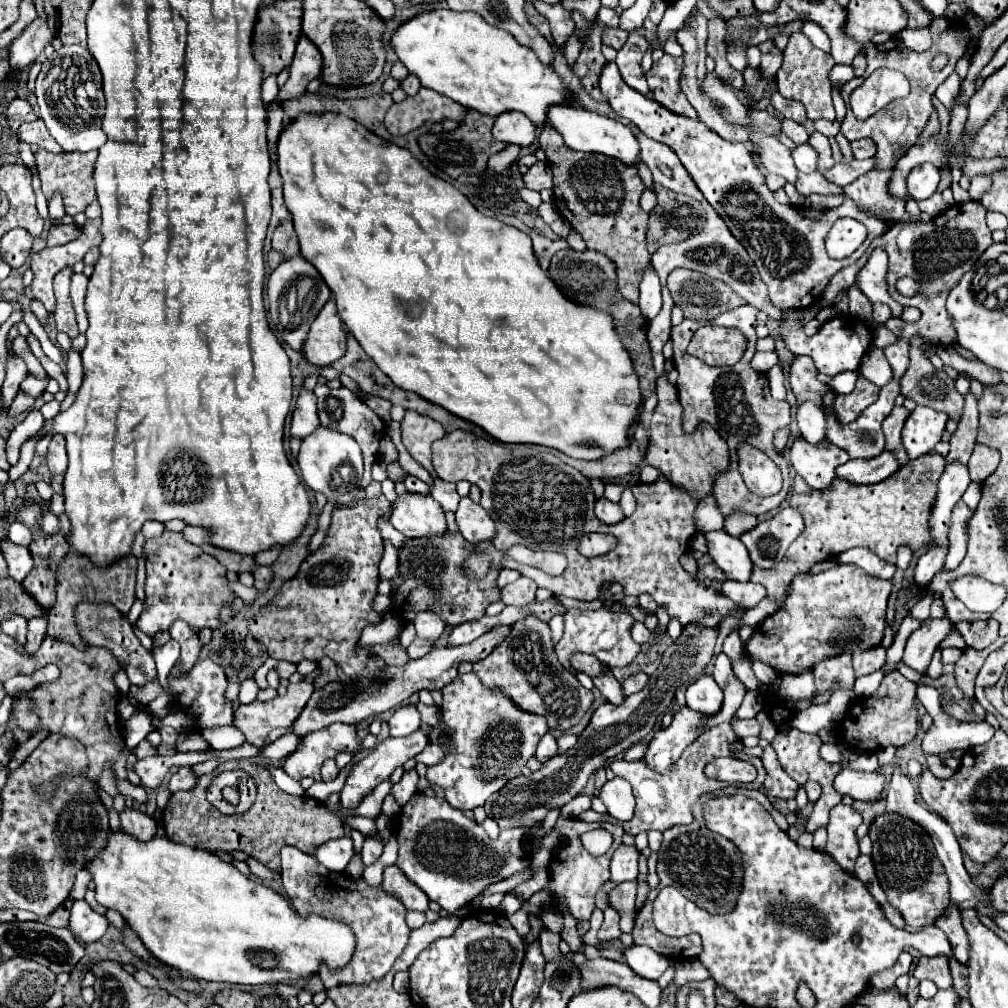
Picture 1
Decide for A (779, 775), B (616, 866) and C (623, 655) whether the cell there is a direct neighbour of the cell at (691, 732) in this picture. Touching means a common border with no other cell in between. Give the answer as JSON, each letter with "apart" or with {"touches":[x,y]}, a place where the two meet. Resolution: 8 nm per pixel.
{"A":"apart","B":"apart","C":"apart"}

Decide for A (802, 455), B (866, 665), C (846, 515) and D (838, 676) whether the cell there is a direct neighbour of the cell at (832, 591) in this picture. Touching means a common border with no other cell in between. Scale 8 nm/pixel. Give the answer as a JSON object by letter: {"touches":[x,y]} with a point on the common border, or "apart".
{"A":"apart","B":{"touches":[867,648]},"C":{"touches":[796,576]},"D":{"touches":[828,657]}}

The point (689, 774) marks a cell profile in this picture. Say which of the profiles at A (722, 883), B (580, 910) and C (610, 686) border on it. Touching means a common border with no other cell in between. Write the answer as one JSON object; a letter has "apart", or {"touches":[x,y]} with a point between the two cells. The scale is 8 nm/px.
{"A":{"touches":[684,824]},"B":{"touches":[620,827]},"C":"apart"}

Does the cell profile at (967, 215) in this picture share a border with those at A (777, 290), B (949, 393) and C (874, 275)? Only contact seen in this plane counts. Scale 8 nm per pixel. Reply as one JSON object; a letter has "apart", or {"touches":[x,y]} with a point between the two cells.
{"A":{"touches":[856,260]},"B":{"touches":[920,337]},"C":{"touches":[885,277]}}

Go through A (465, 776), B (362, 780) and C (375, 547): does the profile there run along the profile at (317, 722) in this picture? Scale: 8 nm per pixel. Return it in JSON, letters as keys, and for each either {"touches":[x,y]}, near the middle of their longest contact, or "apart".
{"A":{"touches":[450,682]},"B":"apart","C":{"touches":[397,665]}}

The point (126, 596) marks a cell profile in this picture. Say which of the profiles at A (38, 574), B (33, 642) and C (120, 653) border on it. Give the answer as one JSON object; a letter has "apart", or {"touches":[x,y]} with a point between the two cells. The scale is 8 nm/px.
{"A":{"touches":[55,595]},"B":{"touches":[46,625]},"C":{"touches":[93,602]}}

